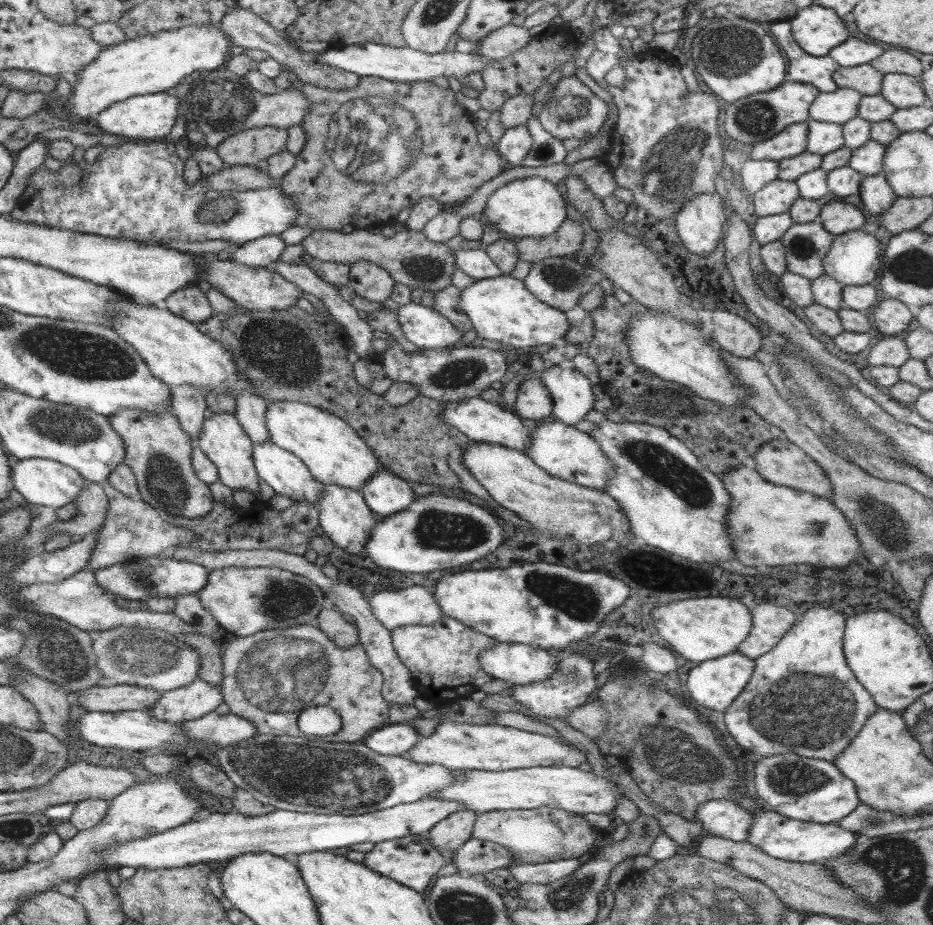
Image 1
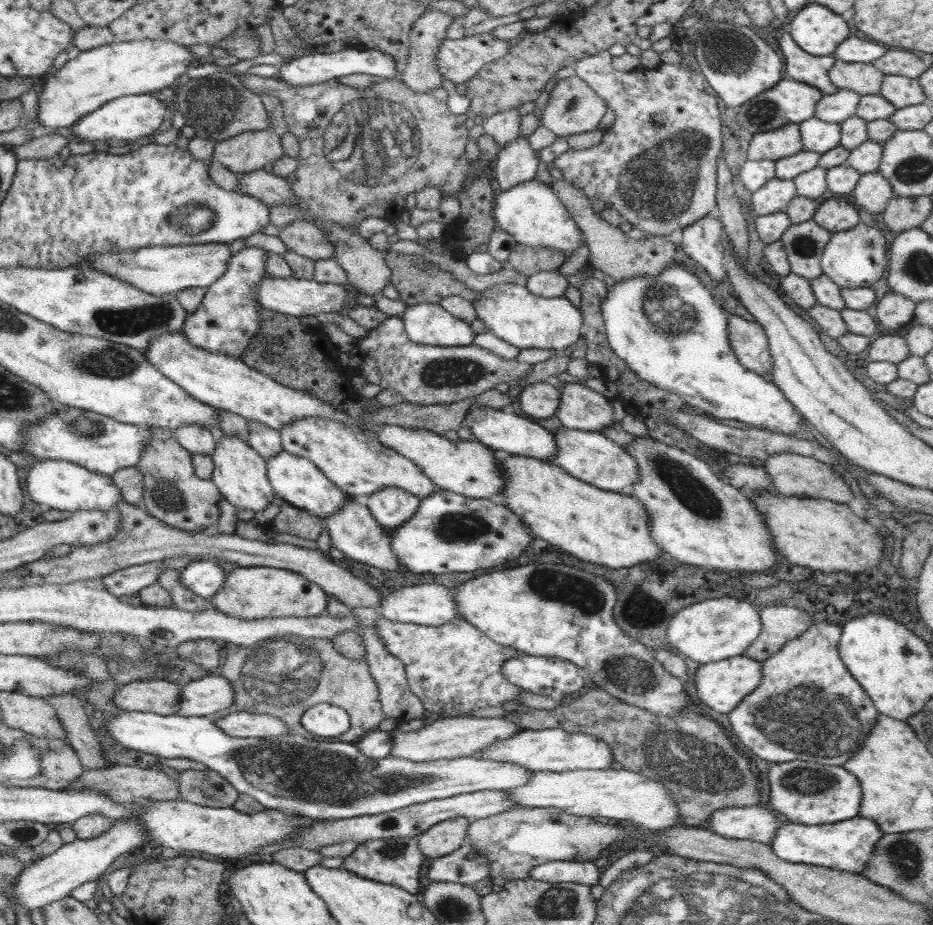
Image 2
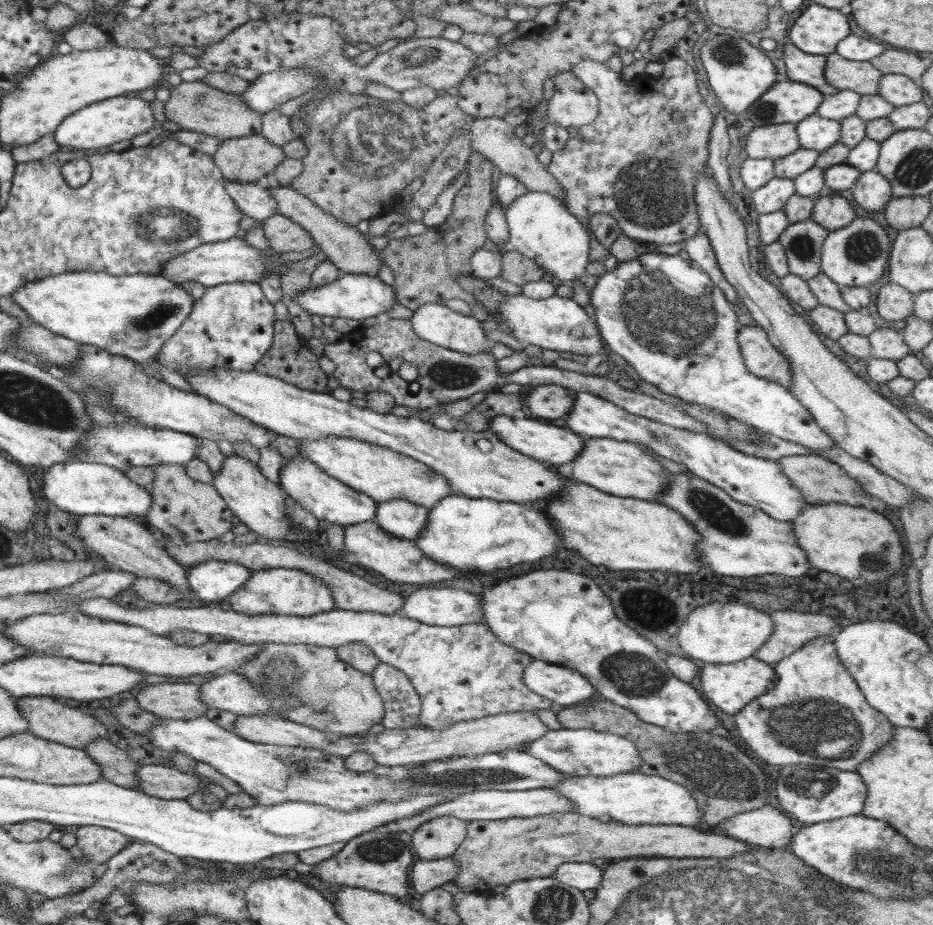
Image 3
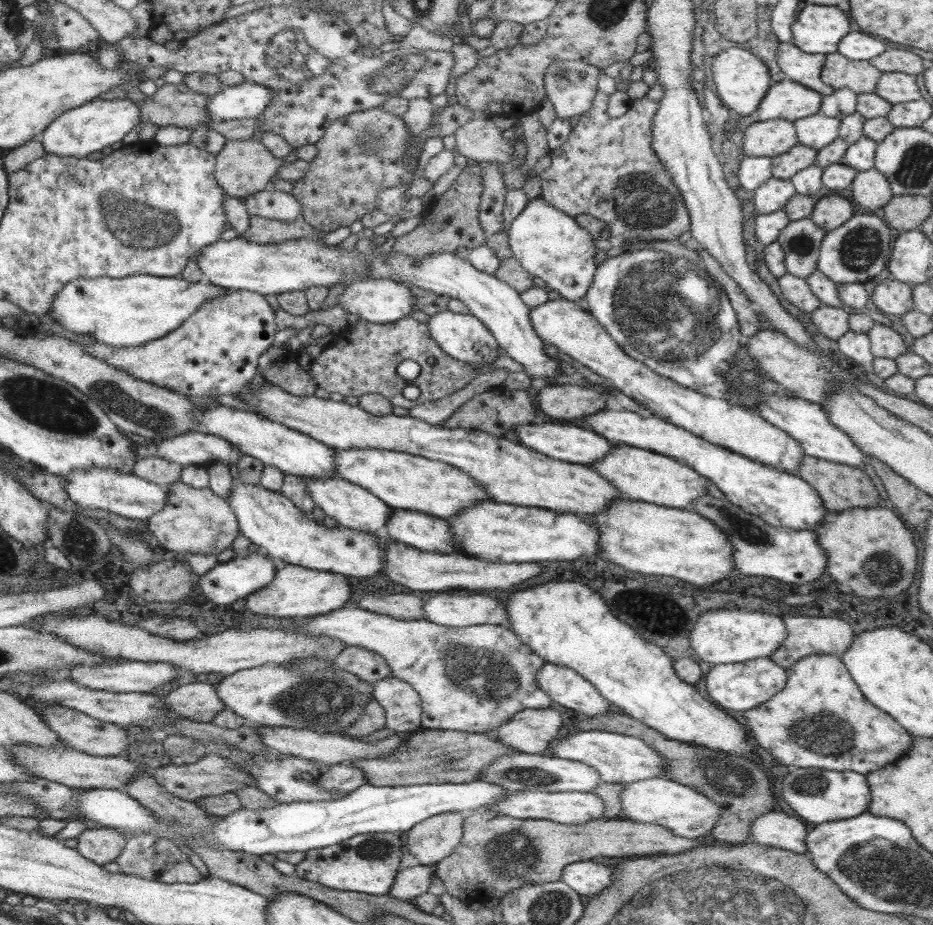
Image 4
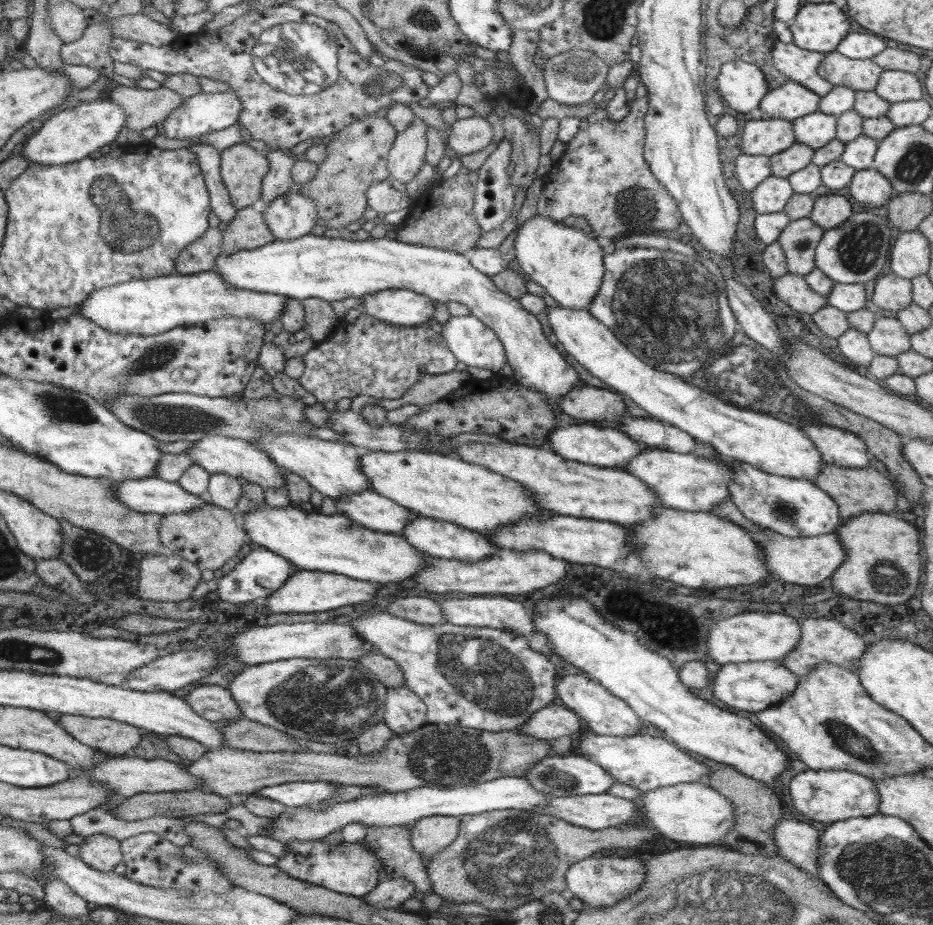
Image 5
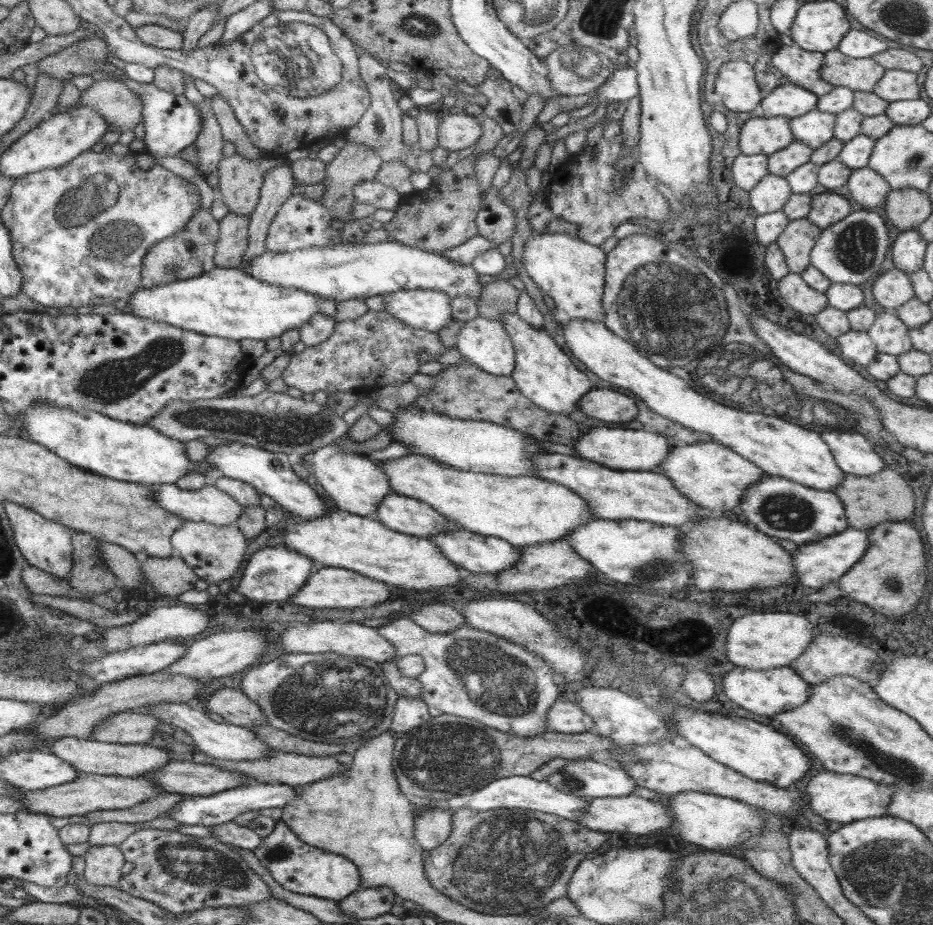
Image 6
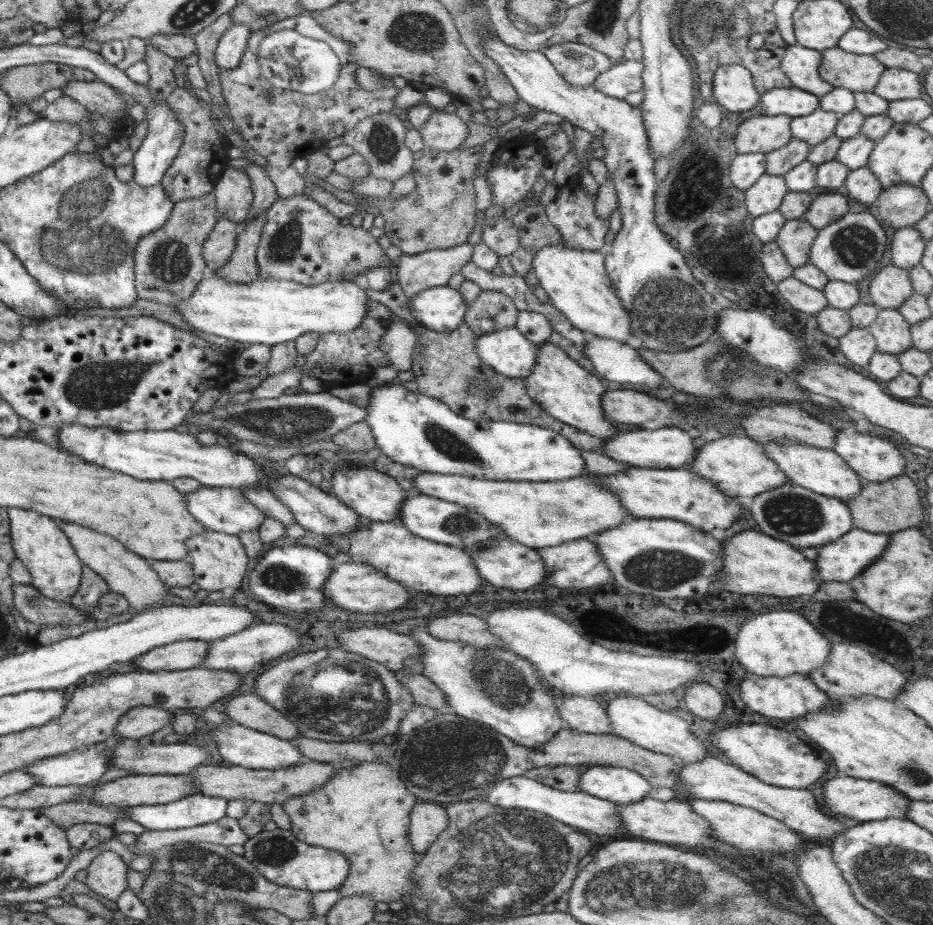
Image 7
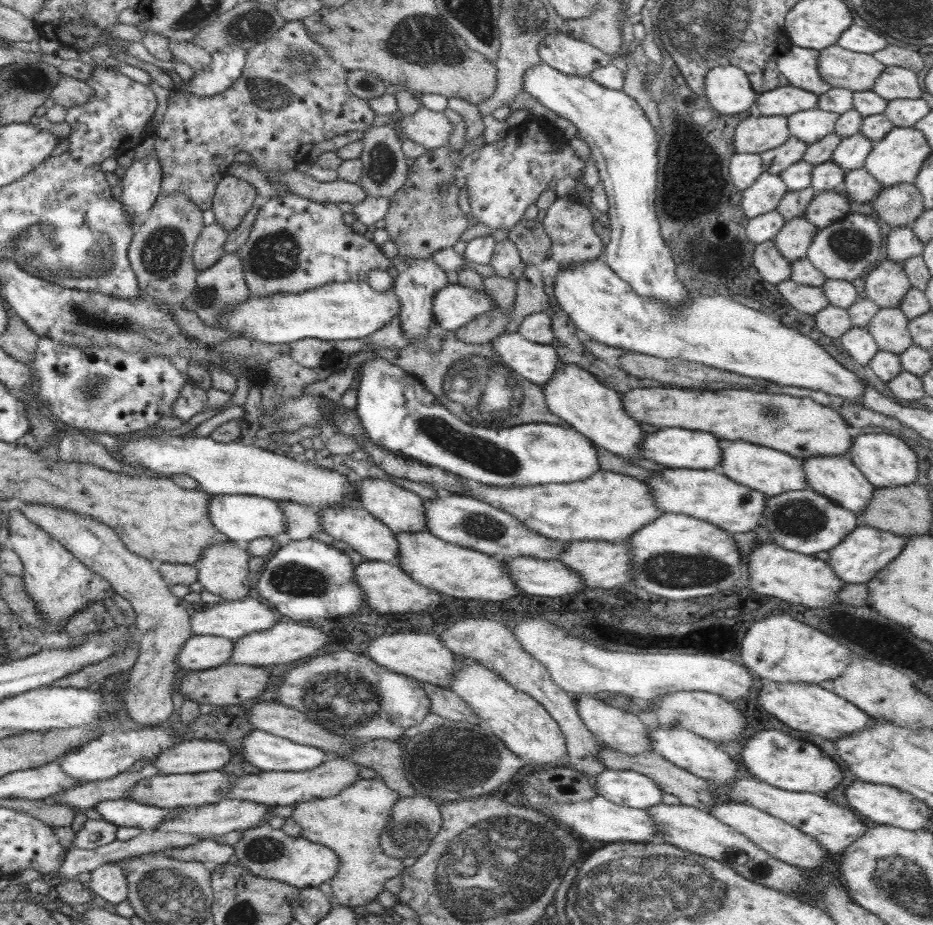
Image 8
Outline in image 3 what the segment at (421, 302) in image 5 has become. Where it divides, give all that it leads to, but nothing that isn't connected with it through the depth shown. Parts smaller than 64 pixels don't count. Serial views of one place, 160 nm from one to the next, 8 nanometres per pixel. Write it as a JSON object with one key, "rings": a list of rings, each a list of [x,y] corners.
{"rings":[[[346,273],[340,278],[325,284],[312,288],[309,286],[304,290],[299,290],[295,303],[308,312],[310,315],[320,317],[335,317],[361,320],[371,317],[384,316],[393,306],[395,306],[394,287],[384,283],[378,276],[367,274]]]}

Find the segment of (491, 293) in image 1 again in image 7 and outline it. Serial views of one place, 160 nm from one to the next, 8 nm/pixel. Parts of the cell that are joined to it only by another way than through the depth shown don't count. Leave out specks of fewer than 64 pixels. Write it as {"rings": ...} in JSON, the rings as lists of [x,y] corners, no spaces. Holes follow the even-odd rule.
{"rings":[[[590,333],[587,334],[583,351],[596,372],[612,382],[634,384],[646,392],[666,385],[660,374],[638,354],[637,349],[626,342]],[[760,442],[760,444],[764,447],[765,453],[773,460],[772,462],[776,462],[776,468],[780,468],[789,478],[789,482],[794,485],[845,502],[854,498],[861,491],[861,478],[833,449],[822,450],[799,442],[792,444]]]}

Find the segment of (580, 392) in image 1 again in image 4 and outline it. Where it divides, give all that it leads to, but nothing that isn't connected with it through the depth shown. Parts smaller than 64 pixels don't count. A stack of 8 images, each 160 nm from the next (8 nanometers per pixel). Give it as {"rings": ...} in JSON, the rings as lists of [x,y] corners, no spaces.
{"rings":[[[598,410],[584,418],[588,428],[609,441],[628,444],[662,454],[676,462],[689,466],[698,474],[709,478],[725,494],[726,498],[744,512],[760,517],[772,526],[783,526],[794,530],[815,530],[826,516],[822,499],[802,477],[772,469],[754,462],[728,448],[712,444],[703,438],[674,426],[652,414],[639,414],[629,410]]]}

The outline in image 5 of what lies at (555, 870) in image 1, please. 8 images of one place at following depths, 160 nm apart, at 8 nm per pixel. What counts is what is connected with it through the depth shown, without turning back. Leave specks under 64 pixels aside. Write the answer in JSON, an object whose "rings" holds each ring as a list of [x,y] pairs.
{"rings":[[[592,856],[574,863],[566,871],[566,893],[580,898],[584,904],[596,908],[608,908],[620,899],[634,894],[645,879],[645,861],[636,858],[614,858]]]}

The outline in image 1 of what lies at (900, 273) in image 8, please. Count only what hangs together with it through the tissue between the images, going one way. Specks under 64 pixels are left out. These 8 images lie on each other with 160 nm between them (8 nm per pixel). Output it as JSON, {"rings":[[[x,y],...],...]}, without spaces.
{"rings":[[[886,296],[881,302],[872,307],[874,324],[879,332],[886,336],[895,336],[898,332],[906,330],[911,324],[915,310],[907,307],[903,302]]]}

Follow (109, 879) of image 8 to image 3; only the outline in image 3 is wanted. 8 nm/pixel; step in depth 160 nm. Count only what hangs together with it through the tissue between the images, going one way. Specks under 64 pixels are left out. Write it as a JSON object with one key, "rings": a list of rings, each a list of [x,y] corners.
{"rings":[[[94,825],[80,826],[75,835],[77,845],[74,852],[87,856],[92,867],[104,864],[131,841],[116,830]]]}

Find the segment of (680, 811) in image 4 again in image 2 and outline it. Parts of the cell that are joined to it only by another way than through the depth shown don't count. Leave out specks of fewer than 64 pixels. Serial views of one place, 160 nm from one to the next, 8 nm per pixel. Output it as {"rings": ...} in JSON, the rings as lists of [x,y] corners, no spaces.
{"rings":[[[624,768],[616,769],[604,769],[604,770],[568,770],[564,772],[548,772],[546,770],[536,770],[531,771],[529,774],[531,777],[528,782],[524,783],[524,786],[518,786],[514,789],[510,789],[508,791],[502,791],[504,794],[508,794],[508,800],[512,800],[515,806],[525,806],[528,808],[537,808],[543,809],[546,807],[560,809],[568,814],[573,814],[574,816],[605,816],[612,820],[612,823],[615,823],[618,820],[630,820],[634,825],[638,827],[644,827],[653,833],[657,833],[663,831],[664,829],[674,827],[679,824],[679,810],[676,804],[674,804],[674,800],[672,800],[672,796],[668,794],[668,790],[666,790],[666,786],[662,786],[662,784],[658,784],[659,782],[653,781],[651,778],[645,777],[643,774],[638,774],[632,772],[631,770],[626,770]]]}

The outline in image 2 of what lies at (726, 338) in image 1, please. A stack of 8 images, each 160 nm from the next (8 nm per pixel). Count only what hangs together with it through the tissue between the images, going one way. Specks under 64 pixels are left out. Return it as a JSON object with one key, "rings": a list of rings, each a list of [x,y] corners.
{"rings":[[[727,316],[728,340],[734,349],[738,362],[746,370],[760,376],[770,374],[773,358],[765,330],[754,321],[750,322],[740,316]]]}

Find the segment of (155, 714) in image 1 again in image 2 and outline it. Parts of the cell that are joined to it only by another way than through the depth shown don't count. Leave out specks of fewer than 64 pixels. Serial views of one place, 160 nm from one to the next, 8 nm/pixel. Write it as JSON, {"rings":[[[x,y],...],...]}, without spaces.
{"rings":[[[208,674],[181,686],[180,706],[176,716],[212,717],[224,708],[233,707],[234,690],[220,674]]]}

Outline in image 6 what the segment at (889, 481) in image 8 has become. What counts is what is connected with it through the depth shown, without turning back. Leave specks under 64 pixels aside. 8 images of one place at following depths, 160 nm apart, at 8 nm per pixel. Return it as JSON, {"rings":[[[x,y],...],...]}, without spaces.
{"rings":[[[820,431],[829,446],[836,466],[846,474],[872,476],[885,469],[882,457],[874,451],[874,444],[858,432]]]}

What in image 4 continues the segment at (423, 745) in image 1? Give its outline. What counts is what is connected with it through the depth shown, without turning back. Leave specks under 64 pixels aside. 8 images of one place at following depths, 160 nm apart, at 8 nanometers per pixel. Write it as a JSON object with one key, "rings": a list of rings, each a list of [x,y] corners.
{"rings":[[[588,730],[578,731],[550,743],[550,755],[566,760],[573,760],[592,767],[604,782],[617,782],[622,785],[638,782],[647,778],[665,776],[665,760],[652,746],[641,738],[631,735],[616,734],[614,731]]]}

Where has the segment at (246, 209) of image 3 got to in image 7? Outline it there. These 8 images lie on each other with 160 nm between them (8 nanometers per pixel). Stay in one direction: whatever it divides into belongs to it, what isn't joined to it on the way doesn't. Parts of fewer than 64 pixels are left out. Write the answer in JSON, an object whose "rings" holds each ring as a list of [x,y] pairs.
{"rings":[[[305,194],[279,198],[268,208],[256,262],[259,278],[292,280],[306,286],[340,281],[343,276],[357,274],[371,266],[393,269],[385,250],[369,231],[352,225],[342,226],[336,216]]]}

